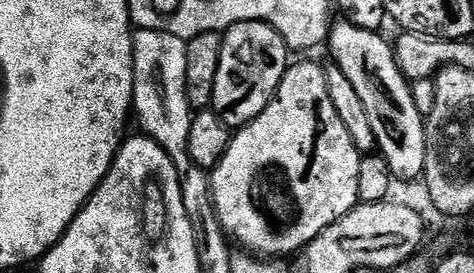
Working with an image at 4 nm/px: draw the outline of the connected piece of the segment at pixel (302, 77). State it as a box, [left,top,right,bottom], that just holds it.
[210,61,360,255]

